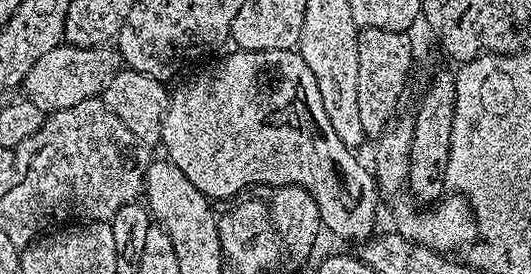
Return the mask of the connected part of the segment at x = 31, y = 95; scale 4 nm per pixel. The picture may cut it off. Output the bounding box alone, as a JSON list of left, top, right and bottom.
[23,45,119,113]

